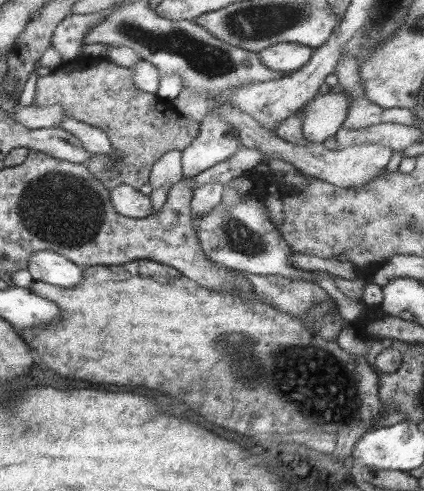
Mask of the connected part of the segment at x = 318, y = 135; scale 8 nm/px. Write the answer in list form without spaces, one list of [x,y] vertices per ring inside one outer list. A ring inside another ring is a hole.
[[[316,92],[313,100],[302,107],[305,140],[324,143],[333,138],[345,123],[349,109],[344,93]]]

